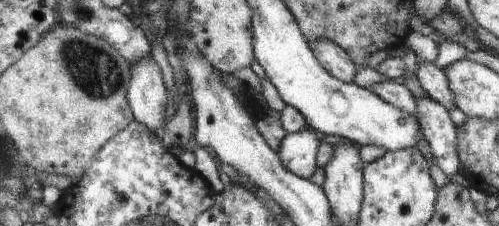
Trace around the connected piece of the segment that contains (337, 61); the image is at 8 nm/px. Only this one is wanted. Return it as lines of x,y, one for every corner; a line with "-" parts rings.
325,37
311,41
310,45
315,53
315,57
319,59
319,62
332,75
342,82
353,82
352,78
354,78
358,68
355,66
354,60
343,47
338,46
338,44

